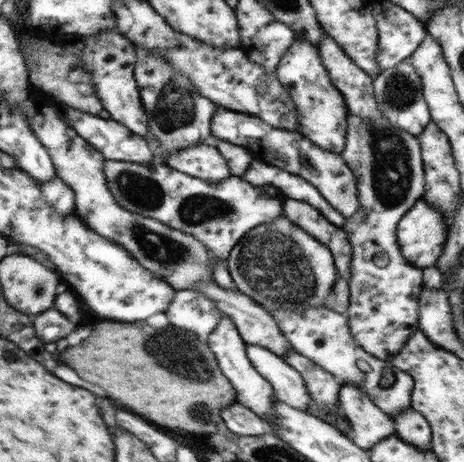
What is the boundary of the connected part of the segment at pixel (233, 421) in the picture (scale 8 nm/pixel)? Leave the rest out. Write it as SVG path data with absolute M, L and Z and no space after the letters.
M237 402L223 407L222 423L231 433L241 436L257 436L271 433L271 427L254 412Z

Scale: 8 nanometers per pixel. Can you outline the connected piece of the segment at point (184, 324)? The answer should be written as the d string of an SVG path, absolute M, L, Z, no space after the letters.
M193 289L176 291L173 302L164 313L167 320L171 325L189 330L199 339L206 340L223 314L211 299Z

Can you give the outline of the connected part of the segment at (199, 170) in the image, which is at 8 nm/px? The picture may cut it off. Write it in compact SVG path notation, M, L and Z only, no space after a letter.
M203 141L190 147L173 151L161 160L168 168L177 169L186 176L198 177L205 182L220 182L230 178L232 173L219 151L210 141Z

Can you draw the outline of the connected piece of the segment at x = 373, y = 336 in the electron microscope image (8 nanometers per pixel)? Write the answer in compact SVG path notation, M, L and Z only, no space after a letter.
M325 31L322 42L319 42L318 52L322 57L322 64L330 76L334 87L339 90L348 106L348 130L346 132L346 146L340 152L343 160L357 178L357 190L360 207L355 214L345 217L341 226L352 249L351 278L349 278L349 306L345 313L347 326L355 342L367 354L375 358L387 360L397 355L405 346L407 339L418 330L419 292L423 287L422 269L415 268L402 256L397 244L397 228L402 216L418 203L425 194L424 173L422 168L421 146L418 137L403 131L391 124L378 108L377 95L373 89L373 78L350 60L337 43Z

